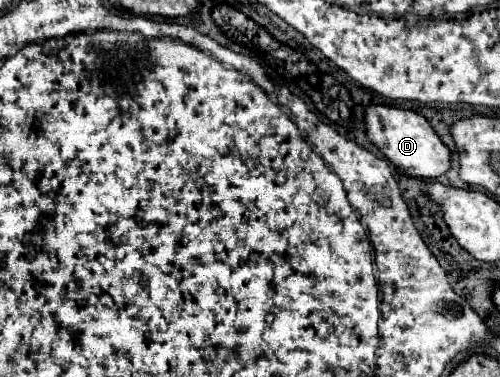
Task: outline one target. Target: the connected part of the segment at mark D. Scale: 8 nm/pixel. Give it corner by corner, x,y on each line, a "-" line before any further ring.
371,104
365,108
365,134
367,140
377,146
377,150
401,172
407,176
419,176
419,178
431,178
445,174
449,170
449,150
441,142
441,138
435,134
435,130
429,126
429,122
411,110
395,108
395,106
381,106

